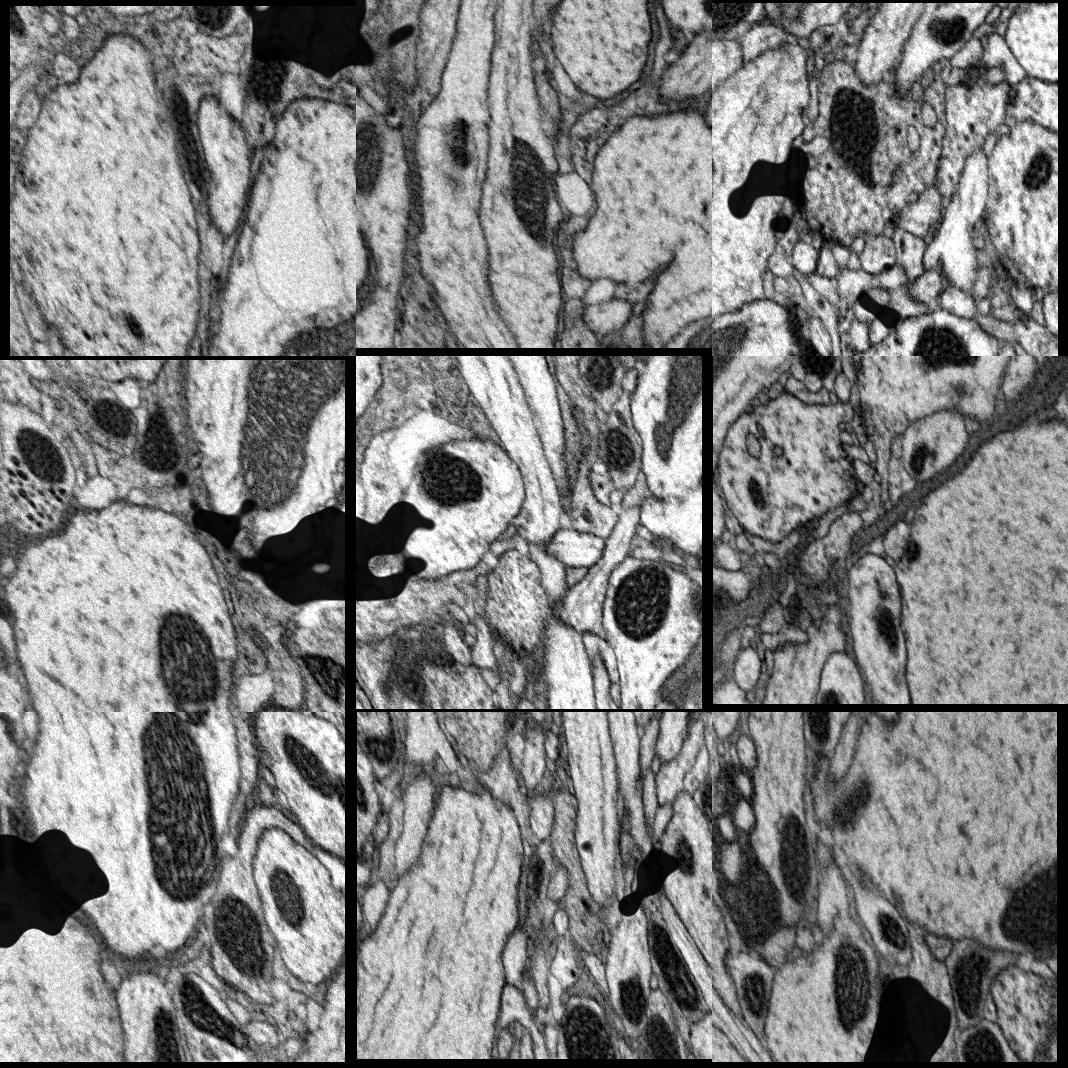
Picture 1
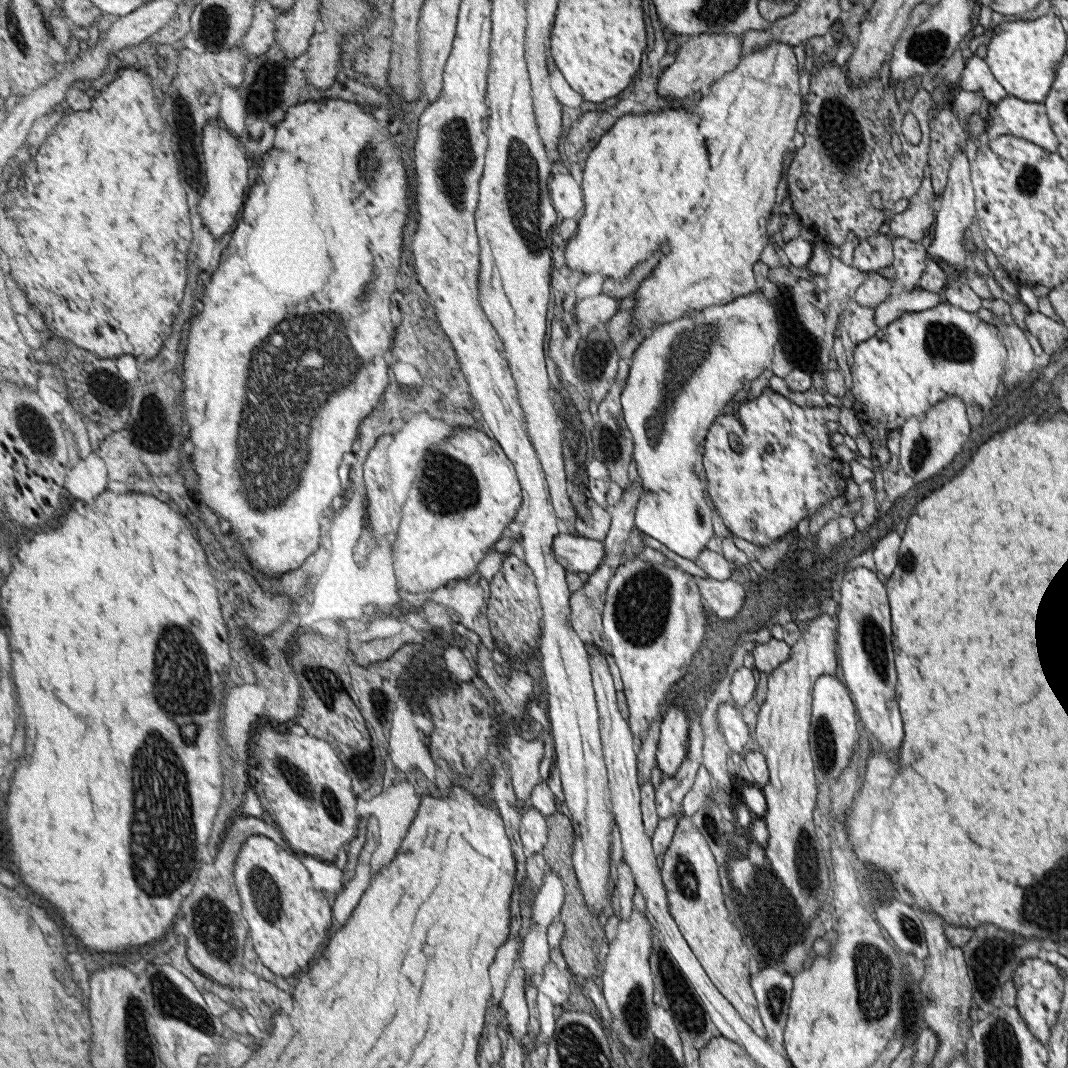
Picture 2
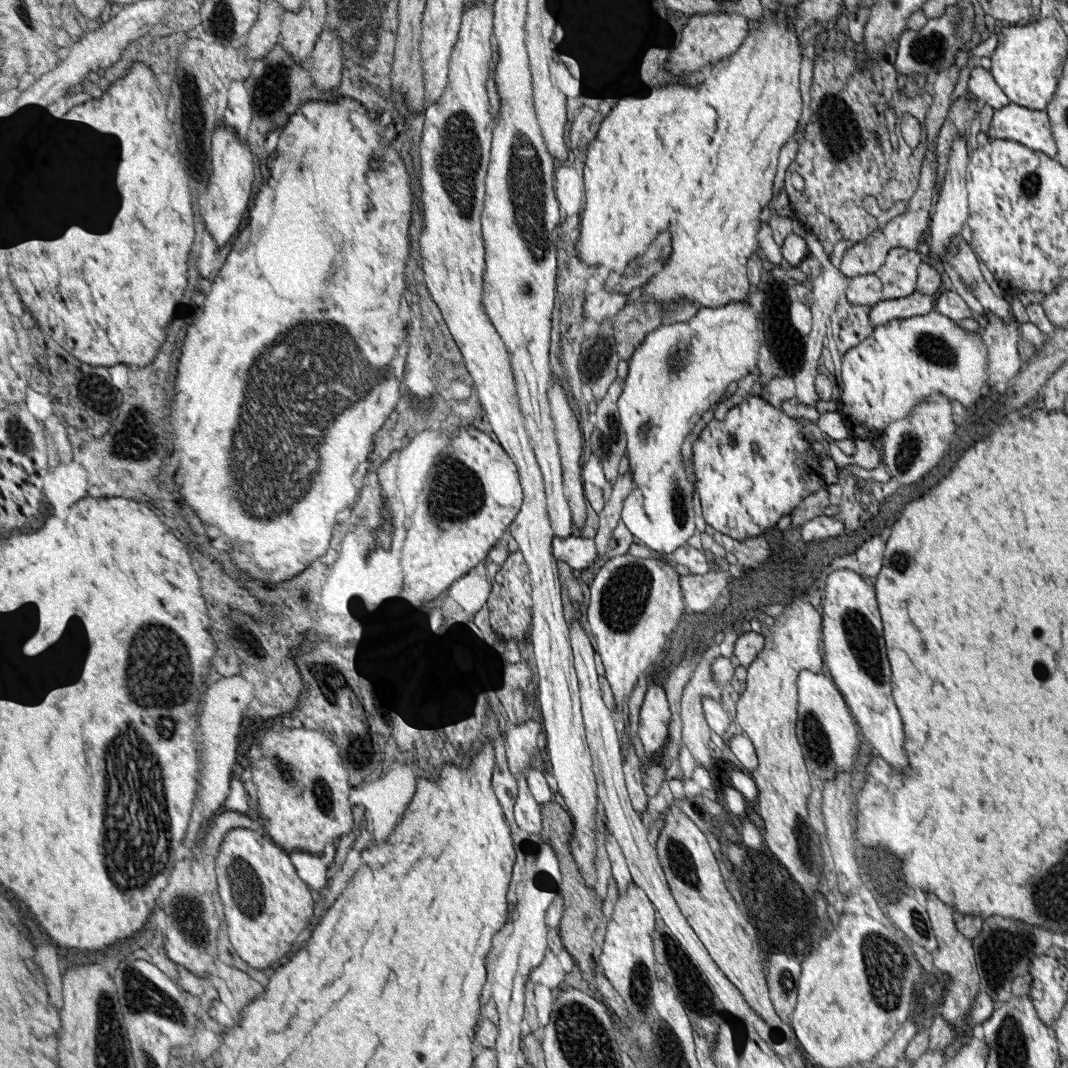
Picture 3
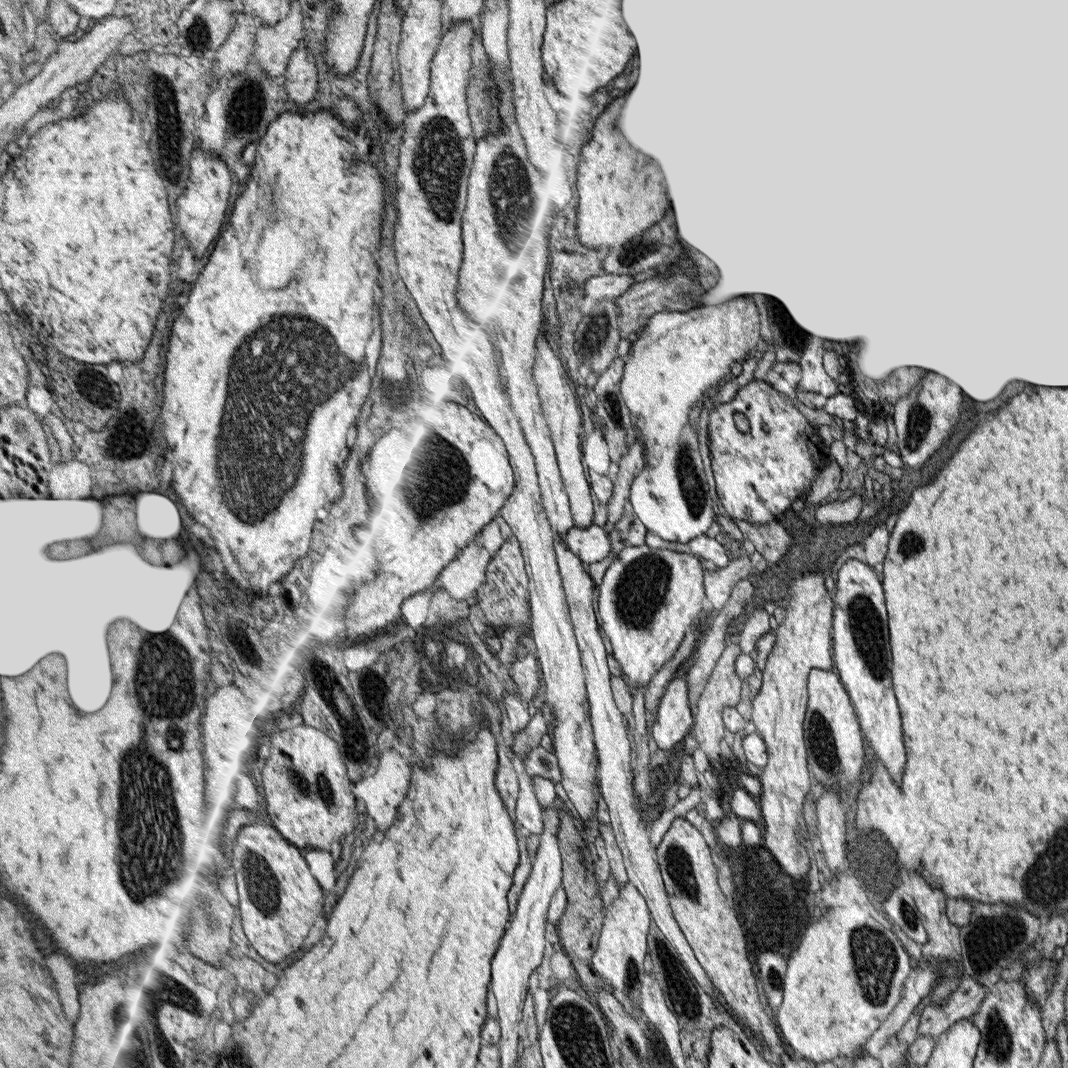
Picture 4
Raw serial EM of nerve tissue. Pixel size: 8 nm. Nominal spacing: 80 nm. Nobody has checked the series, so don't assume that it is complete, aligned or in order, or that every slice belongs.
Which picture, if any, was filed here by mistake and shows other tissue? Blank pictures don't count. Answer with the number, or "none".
none

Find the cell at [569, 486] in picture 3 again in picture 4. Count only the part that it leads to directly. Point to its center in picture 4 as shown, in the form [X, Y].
[560, 407]

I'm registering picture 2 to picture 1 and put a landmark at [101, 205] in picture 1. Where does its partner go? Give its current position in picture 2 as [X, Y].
[105, 214]

